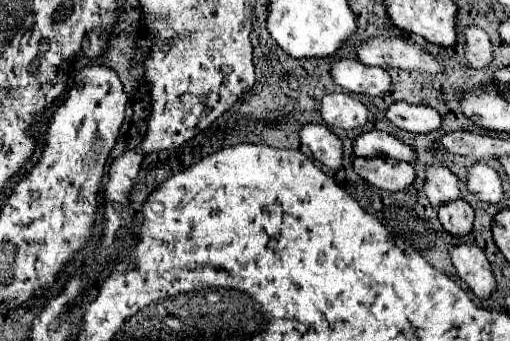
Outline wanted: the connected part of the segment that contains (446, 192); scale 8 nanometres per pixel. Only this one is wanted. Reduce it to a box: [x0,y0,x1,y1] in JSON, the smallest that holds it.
[426,165,460,207]

